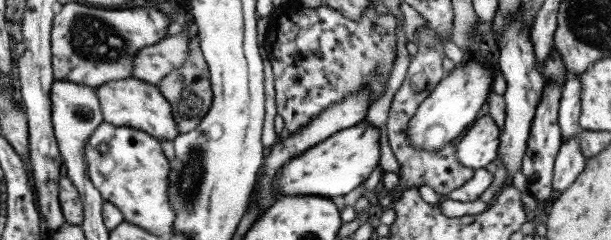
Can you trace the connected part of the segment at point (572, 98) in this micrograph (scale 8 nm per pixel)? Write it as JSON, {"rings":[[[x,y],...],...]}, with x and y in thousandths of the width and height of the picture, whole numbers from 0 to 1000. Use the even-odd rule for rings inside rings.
{"rings":[[[938,313],[926,329],[920,367],[920,413],[917,413],[915,504],[920,542],[920,579],[930,583],[953,546],[948,517],[951,479],[949,396],[953,396],[953,333],[949,317]]]}

